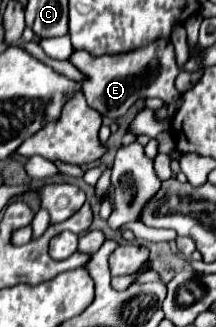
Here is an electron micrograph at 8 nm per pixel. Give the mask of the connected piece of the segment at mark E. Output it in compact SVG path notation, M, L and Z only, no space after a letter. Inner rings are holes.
M159 37L139 49L119 55L95 57L87 51L75 51L71 63L89 75L89 79L83 81L85 99L89 107L101 111L103 117L119 119L137 99L159 97L165 103L179 99L179 91L173 87L173 81L179 75L179 67L175 59L175 47L169 37Z

